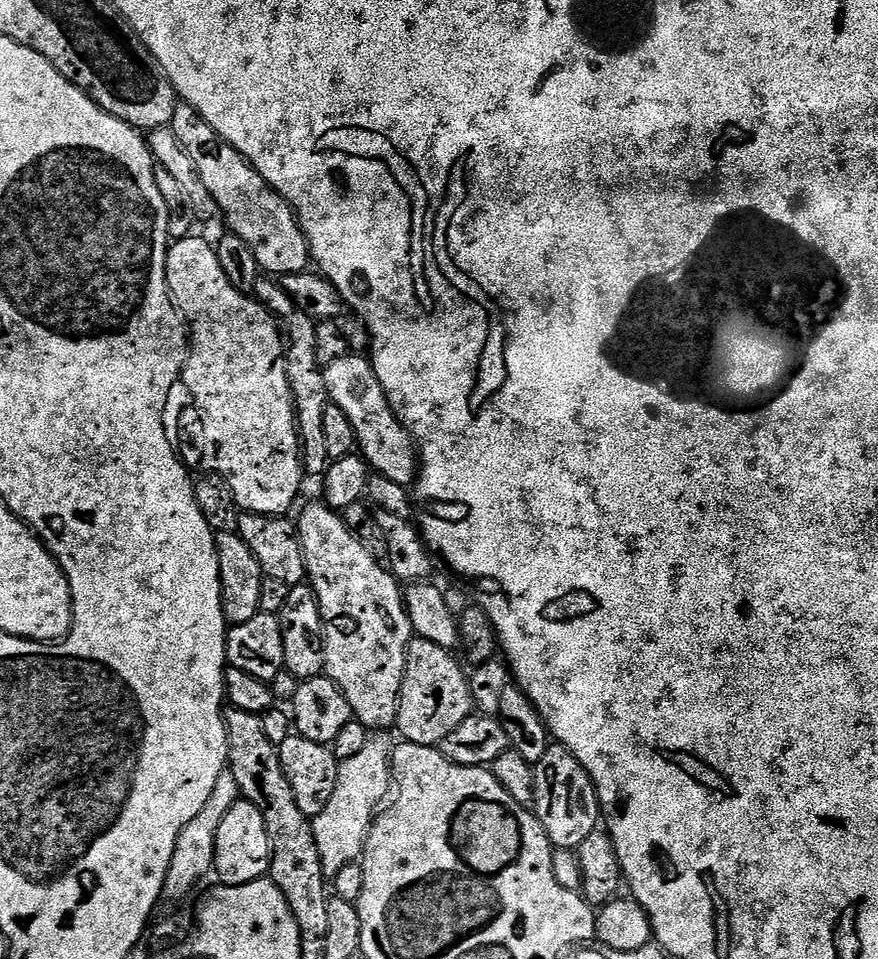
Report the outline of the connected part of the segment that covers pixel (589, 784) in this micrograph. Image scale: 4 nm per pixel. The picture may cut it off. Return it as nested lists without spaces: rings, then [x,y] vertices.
[[[549,743],[546,754],[534,765],[534,811],[553,849],[575,850],[601,823],[600,799],[590,774],[562,744]]]

